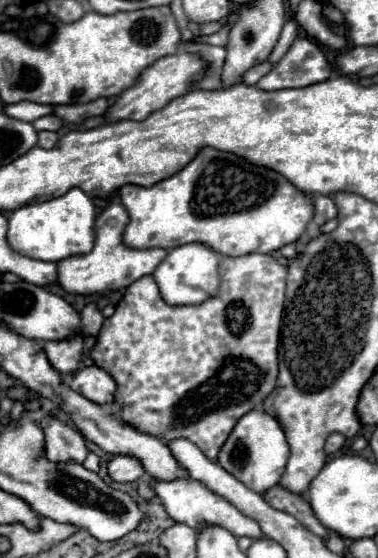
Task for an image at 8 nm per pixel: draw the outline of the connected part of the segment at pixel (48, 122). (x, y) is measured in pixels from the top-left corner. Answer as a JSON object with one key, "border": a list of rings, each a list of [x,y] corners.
{"border":[[[48,114],[48,116],[42,116],[42,118],[34,120],[32,126],[34,126],[36,132],[42,132],[42,130],[52,130],[52,132],[56,132],[56,130],[60,130],[62,120],[56,118],[56,116],[52,116],[52,114]]]}

